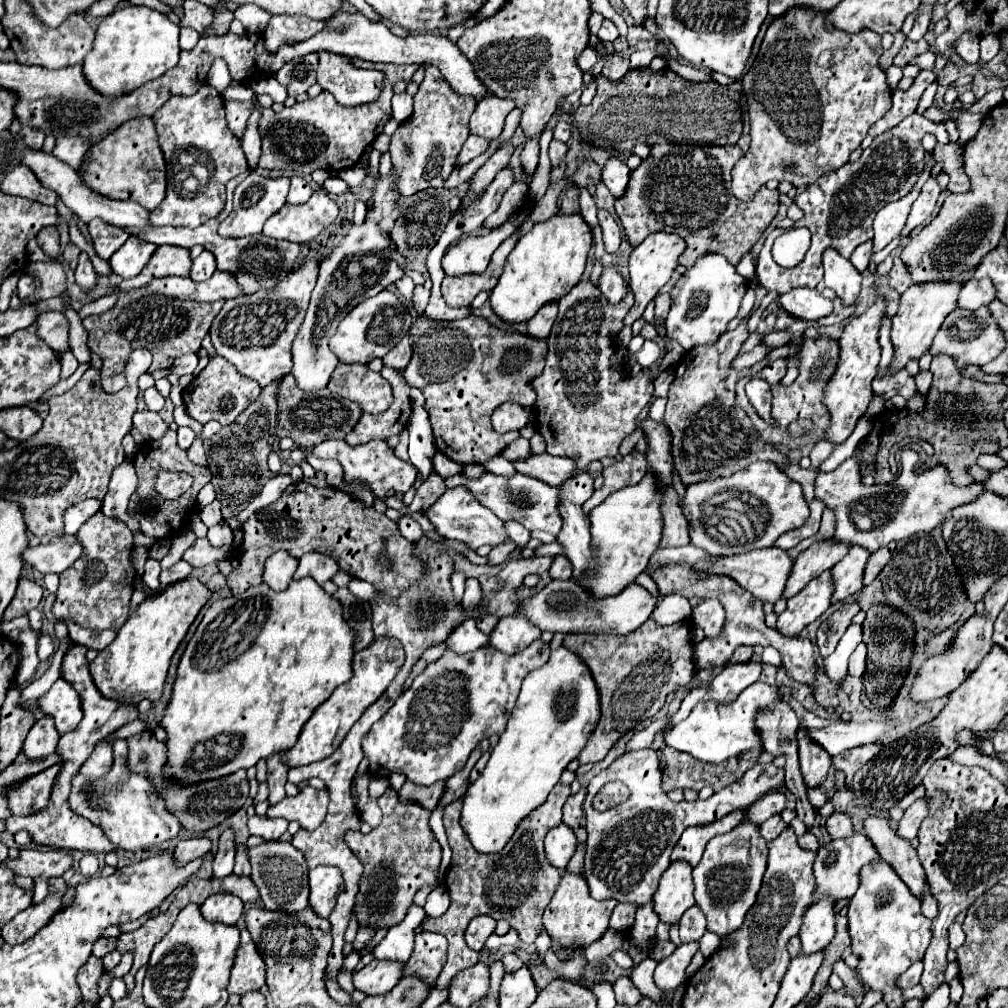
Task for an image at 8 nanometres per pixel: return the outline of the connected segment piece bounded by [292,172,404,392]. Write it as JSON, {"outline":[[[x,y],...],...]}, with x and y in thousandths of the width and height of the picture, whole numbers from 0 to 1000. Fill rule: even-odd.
{"outline":[[[391,171],[385,177],[379,177],[371,187],[371,202],[369,210],[365,206],[363,220],[359,224],[349,224],[345,234],[339,238],[335,246],[317,262],[315,280],[310,288],[310,298],[302,315],[302,321],[298,323],[298,329],[290,341],[290,353],[292,353],[292,365],[290,373],[294,375],[296,383],[302,389],[313,389],[323,385],[335,355],[327,349],[325,337],[335,325],[337,317],[359,298],[379,290],[385,282],[393,280],[401,274],[401,270],[395,266],[395,262],[387,256],[385,246],[385,232],[391,224],[391,218],[395,216],[395,198],[397,190],[391,183]]]}

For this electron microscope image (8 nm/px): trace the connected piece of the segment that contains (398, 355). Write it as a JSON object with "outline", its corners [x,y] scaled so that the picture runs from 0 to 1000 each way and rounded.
{"outline":[[[403,331],[379,357],[381,357],[381,363],[401,365],[407,359],[407,353],[409,353],[409,341],[407,341],[407,331]]]}

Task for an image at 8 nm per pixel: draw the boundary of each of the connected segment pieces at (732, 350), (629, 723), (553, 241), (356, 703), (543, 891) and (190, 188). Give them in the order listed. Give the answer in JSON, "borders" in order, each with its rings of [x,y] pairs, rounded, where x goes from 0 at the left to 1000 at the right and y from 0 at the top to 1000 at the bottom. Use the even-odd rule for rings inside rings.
{"borders":[[[[732,321],[730,327],[716,331],[710,339],[683,347],[671,361],[671,375],[665,381],[659,415],[669,431],[669,462],[677,472],[677,480],[688,480],[708,472],[726,472],[752,456],[764,456],[772,462],[782,458],[766,440],[754,437],[740,413],[730,409],[728,385],[736,371],[724,367],[724,361],[740,335],[740,321]]],[[[643,613],[633,625],[619,631],[613,629],[562,629],[560,643],[575,649],[587,665],[595,687],[597,710],[587,726],[581,742],[575,746],[575,758],[595,756],[609,736],[637,714],[645,714],[659,700],[663,687],[683,683],[688,673],[688,635],[687,615],[675,615],[665,621],[655,621]]],[[[552,212],[546,218],[530,222],[530,226],[522,230],[522,234],[518,234],[512,246],[506,250],[500,270],[492,286],[486,290],[486,302],[490,310],[502,319],[524,317],[522,329],[526,329],[526,333],[544,333],[554,313],[554,300],[548,298],[556,298],[562,290],[565,290],[567,284],[575,280],[585,244],[587,226],[575,212]]],[[[373,633],[365,643],[357,645],[351,649],[351,671],[335,681],[331,685],[331,688],[323,694],[323,698],[317,698],[312,704],[312,710],[308,712],[308,718],[304,718],[304,722],[300,722],[300,730],[296,732],[296,736],[292,738],[292,742],[288,742],[282,750],[282,756],[286,760],[302,760],[302,758],[310,758],[315,754],[325,752],[333,740],[341,734],[341,730],[345,728],[345,724],[349,722],[349,718],[361,708],[361,704],[371,698],[387,681],[387,677],[391,675],[393,667],[397,665],[397,661],[401,659],[401,643],[393,633]],[[335,724],[337,724],[337,734],[335,734]]],[[[554,776],[548,782],[548,786],[544,788],[542,796],[536,798],[534,802],[530,802],[516,815],[516,819],[512,821],[510,829],[500,839],[500,843],[492,845],[492,847],[476,847],[466,837],[462,825],[456,819],[458,794],[452,794],[446,800],[442,800],[440,821],[442,821],[444,837],[448,841],[448,855],[446,855],[446,863],[442,867],[440,877],[444,881],[448,897],[438,909],[435,909],[435,911],[425,909],[419,915],[421,923],[440,927],[444,933],[444,952],[442,952],[437,968],[433,970],[431,980],[442,982],[444,974],[448,972],[448,968],[452,964],[466,960],[476,952],[475,944],[463,938],[460,929],[462,919],[470,909],[482,907],[482,909],[488,909],[490,913],[496,913],[496,911],[504,913],[506,919],[510,923],[514,923],[516,931],[524,937],[528,937],[534,931],[534,927],[540,923],[538,907],[540,907],[542,897],[546,895],[546,891],[554,879],[556,869],[558,869],[558,863],[554,863],[552,859],[548,859],[542,853],[540,829],[542,829],[546,819],[554,819],[558,815],[558,800],[560,800],[563,790],[565,790],[565,780]]],[[[202,83],[192,95],[169,95],[161,107],[157,107],[151,115],[155,123],[157,143],[161,147],[163,159],[165,159],[165,171],[167,171],[167,188],[161,202],[151,208],[149,220],[153,224],[187,224],[194,226],[202,222],[204,218],[216,214],[220,208],[222,196],[224,196],[224,181],[240,171],[246,169],[246,159],[240,151],[238,139],[232,135],[232,131],[224,123],[224,111],[222,111],[222,97],[206,83]]]]}

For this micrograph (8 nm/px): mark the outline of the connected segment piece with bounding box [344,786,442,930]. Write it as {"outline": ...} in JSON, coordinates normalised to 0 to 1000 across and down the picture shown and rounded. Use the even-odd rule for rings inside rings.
{"outline":[[[389,780],[375,792],[375,800],[381,808],[379,817],[365,827],[359,827],[357,823],[343,825],[341,835],[361,859],[351,899],[353,913],[357,915],[357,919],[385,923],[401,913],[405,901],[409,899],[409,891],[417,883],[417,879],[433,877],[438,843],[425,817],[427,804],[419,802],[413,796],[399,794]]]}

